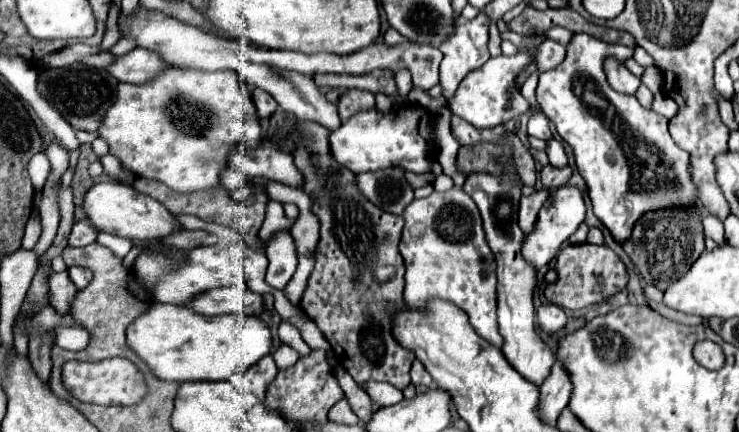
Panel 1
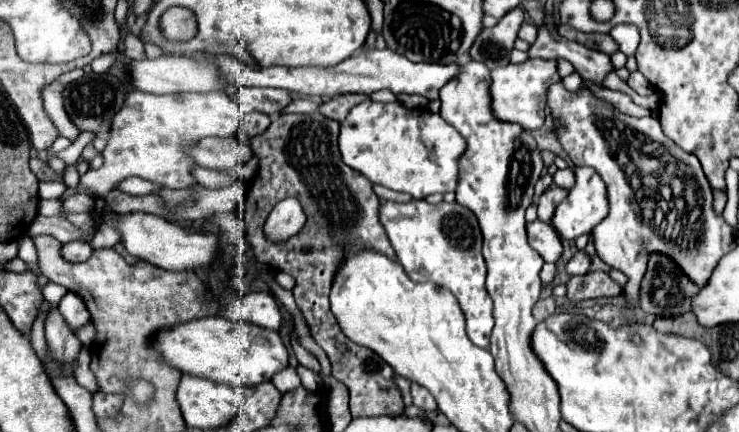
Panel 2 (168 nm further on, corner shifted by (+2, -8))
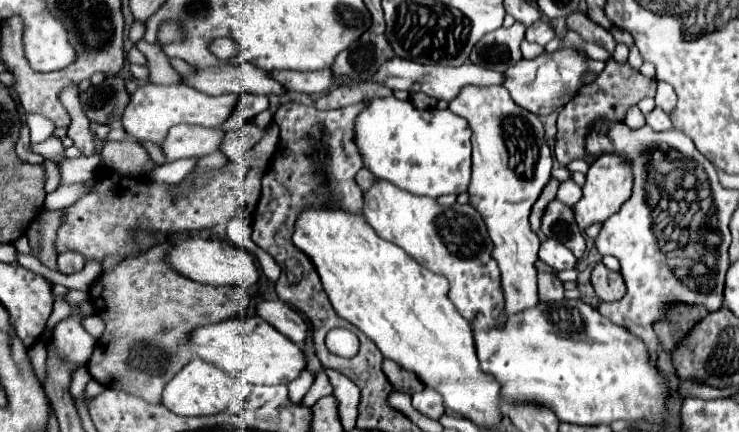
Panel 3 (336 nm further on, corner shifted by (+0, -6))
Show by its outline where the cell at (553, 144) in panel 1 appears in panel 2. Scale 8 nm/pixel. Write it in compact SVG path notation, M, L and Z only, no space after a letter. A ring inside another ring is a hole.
M566 169L566 171L556 171L556 175L554 175L554 185L570 191L570 189L574 187L574 173L572 173L570 169Z

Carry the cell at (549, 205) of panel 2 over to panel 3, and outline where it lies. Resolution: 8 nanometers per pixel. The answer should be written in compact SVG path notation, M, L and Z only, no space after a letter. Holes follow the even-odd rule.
M558 199L548 203L548 207L544 209L544 215L542 215L540 231L546 237L552 237L552 239L560 241L562 245L566 245L578 259L582 257L582 253L586 249L586 241L576 225L576 221L572 217L572 209L568 205L560 203Z

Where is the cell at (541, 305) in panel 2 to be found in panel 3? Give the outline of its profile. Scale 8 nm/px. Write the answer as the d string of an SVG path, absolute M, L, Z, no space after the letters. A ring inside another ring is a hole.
M538 271L538 293L540 293L542 303L564 299L562 281L558 277L554 277L552 273Z

